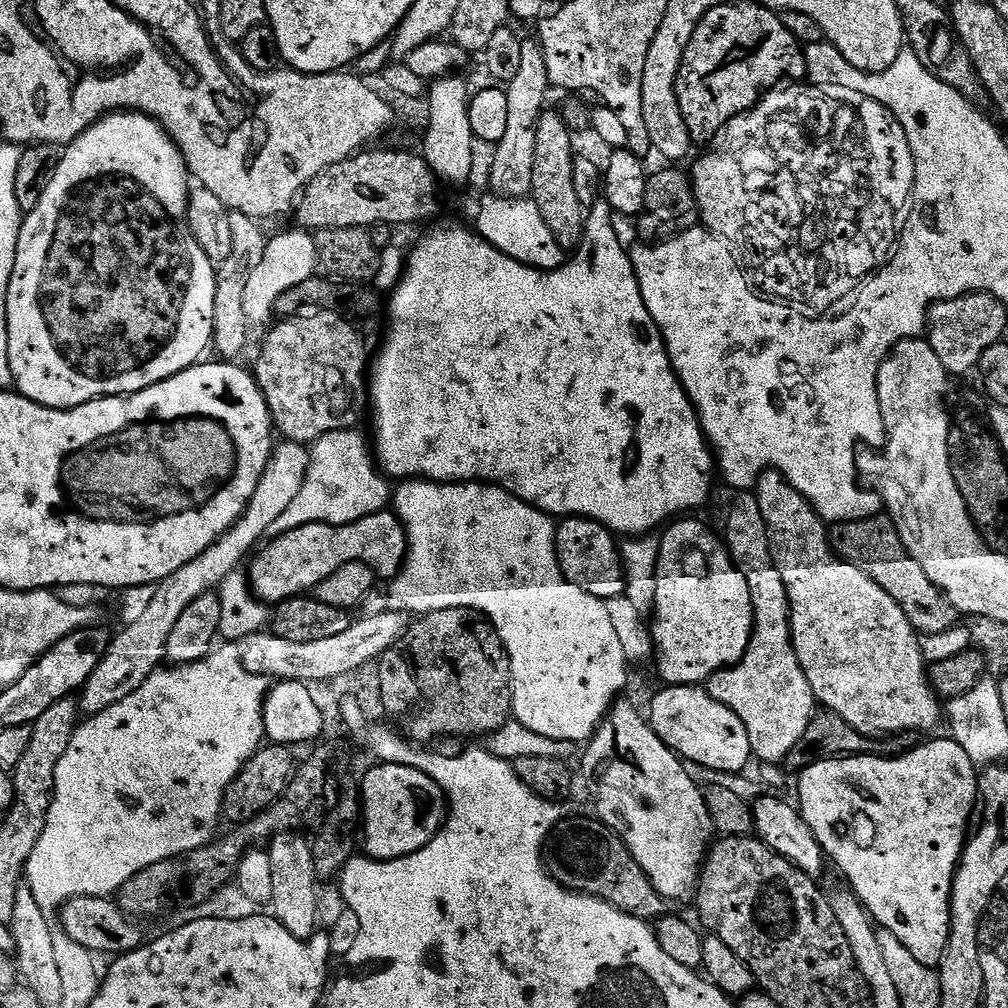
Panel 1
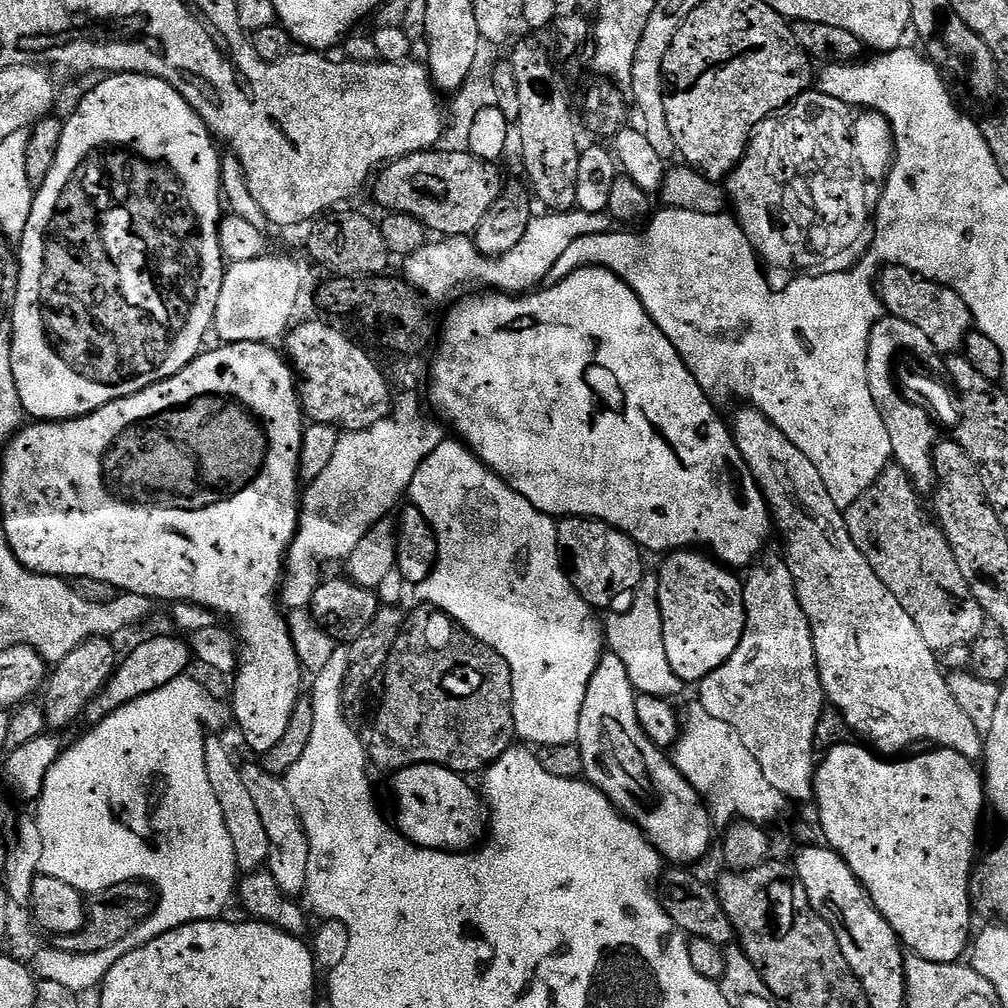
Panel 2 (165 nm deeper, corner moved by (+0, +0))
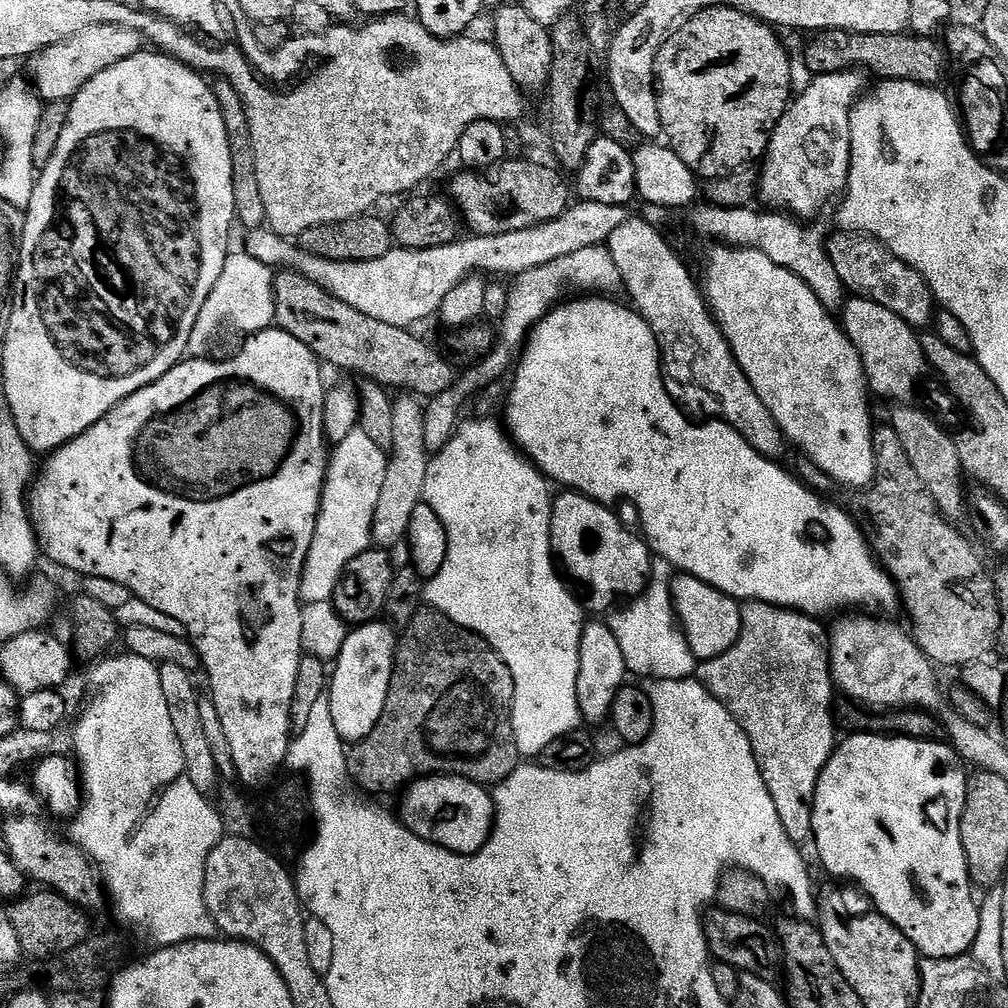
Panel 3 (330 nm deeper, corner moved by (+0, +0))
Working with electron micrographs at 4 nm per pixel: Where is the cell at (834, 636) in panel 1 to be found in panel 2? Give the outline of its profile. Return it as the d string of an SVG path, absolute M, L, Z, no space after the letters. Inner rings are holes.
M740 406L736 417L730 420L730 427L750 474L768 503L775 529L782 532L786 546L784 559L800 606L809 619L817 670L827 703L838 709L851 731L857 737L865 736L877 753L900 754L903 748L904 751L911 749L916 742L926 739L934 742L937 748L949 748L967 760L979 761L984 748L983 735L974 722L970 722L966 710L954 702L941 661L922 638L914 618L906 614L898 599L874 574L865 555L854 545L846 528L843 509L830 498L822 474L818 474L818 466L814 466L814 462L810 462L810 458L806 458L806 454L802 454L802 450L798 450L798 446L794 446L794 442L790 442L790 438L786 438L786 434L782 434L782 430L757 408Z

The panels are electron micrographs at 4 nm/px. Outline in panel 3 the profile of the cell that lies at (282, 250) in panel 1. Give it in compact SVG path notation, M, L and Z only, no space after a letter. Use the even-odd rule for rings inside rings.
M247 250L233 251L222 266L222 274L218 274L218 282L214 282L214 290L210 290L210 298L202 302L198 322L194 322L194 330L190 330L187 355L192 358L207 357L208 340L214 339L223 328L255 334L273 327L276 318L273 279L273 269L258 262L258 258L250 258Z

